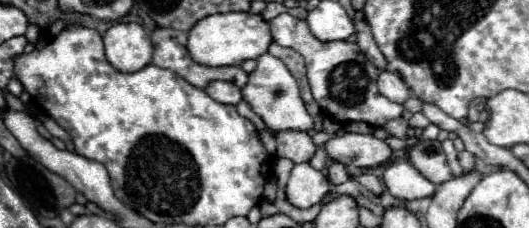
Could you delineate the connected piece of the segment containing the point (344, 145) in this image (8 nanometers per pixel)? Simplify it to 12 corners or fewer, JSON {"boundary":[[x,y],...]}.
{"boundary":[[341,134],[325,142],[331,160],[375,168],[391,148],[363,134]]}

